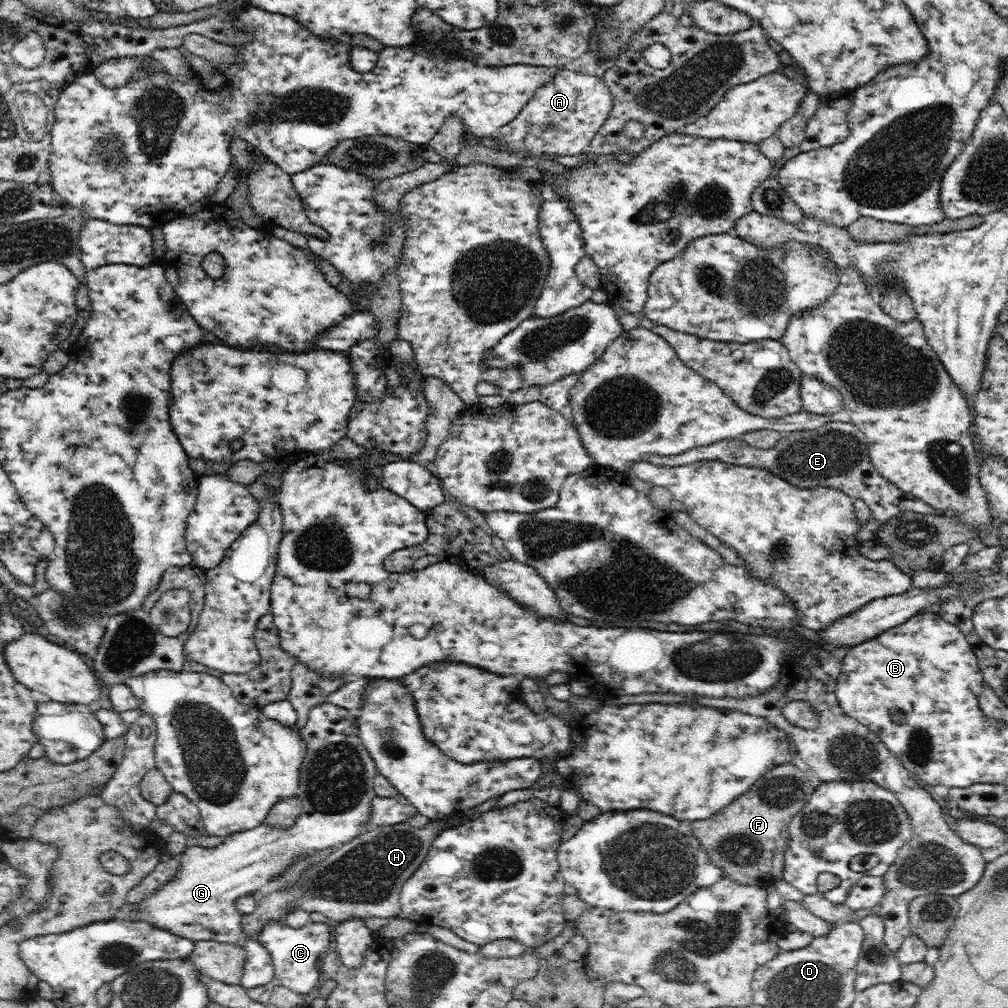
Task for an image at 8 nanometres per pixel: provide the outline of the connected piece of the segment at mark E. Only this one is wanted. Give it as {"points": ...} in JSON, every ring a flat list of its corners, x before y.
{"points":[[828,421,813,429,790,431,787,438,781,438,769,449,760,449,744,441,742,437,732,440,719,440,703,447,696,447,676,456,652,454,647,461,656,466,684,466,699,460,719,460,726,464,763,468,798,488,826,486,845,492,850,498,863,500,873,518,884,523,900,512,912,511,918,514,945,514,940,509,925,503,922,499,902,492,895,484,886,480,869,459,867,438,855,424,840,421]]}

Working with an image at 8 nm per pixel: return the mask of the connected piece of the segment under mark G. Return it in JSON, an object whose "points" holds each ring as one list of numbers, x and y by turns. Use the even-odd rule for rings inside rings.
{"points":[[360,678,360,680,356,680,353,682,347,682,344,686,341,686,336,690,336,692,332,692,330,696,328,696,328,701,317,704,314,708,310,709,309,718,307,726,299,729,299,733,302,735,302,739,304,742,308,743,308,754,304,757,304,762,302,762,302,766,300,767,299,774,299,790,298,794,296,794,297,799,301,804,300,814,296,817,296,820,293,822,293,825,288,828,276,828,271,824,266,822,260,824,260,826,256,828,252,828,252,830,247,830,244,832,235,832,228,836,227,840,218,844,217,846,204,848,202,846,193,846,185,849,183,853,178,857,180,862,180,868,178,868,178,872,174,874,174,876,166,883,163,887,157,888,151,895,145,896,139,903,135,905,130,905,129,914,132,916,134,921,146,921,162,930,167,930,176,936,181,936,182,938,189,938,190,940,201,940,201,941,218,941,218,942,227,942,234,943,236,945,242,945,244,949,246,949,246,959,245,959,245,971,243,972,240,984,246,988,252,988,255,986,268,984,275,975,274,965,272,962,272,957,270,956,270,951,260,943,260,941,256,938,249,938,243,932,241,927,241,918,242,914,237,909,236,901,241,896,251,894,258,888,262,888,262,886,266,886,270,881,278,878,280,875,284,875,287,872,287,869,293,864,294,860,298,860,300,856,310,856,310,854,314,854,314,852,320,852,320,850,331,850,335,847,339,847,342,844,346,844,346,842,350,842,353,838,359,835,360,832,367,830,364,828,364,824,370,820,370,812,372,812,372,800,377,796,376,791,374,790,374,777,377,775,378,770,376,768,376,763,372,758,372,755,368,752,368,749,361,743,360,737,357,734,357,720,355,719,350,712,354,712,354,710,360,710,362,708,362,702,364,702,364,692,366,692,366,688,372,684,372,679]]}

